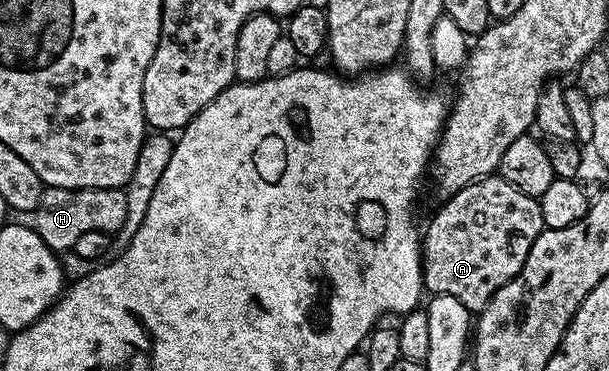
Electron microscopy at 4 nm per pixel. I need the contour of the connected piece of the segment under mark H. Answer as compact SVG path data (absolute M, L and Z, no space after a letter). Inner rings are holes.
M46 187L40 197L40 205L32 212L32 226L38 232L44 245L48 245L55 253L69 252L76 241L84 233L99 231L108 236L124 225L124 219L128 216L126 192L121 187L116 189L60 189L59 187Z

